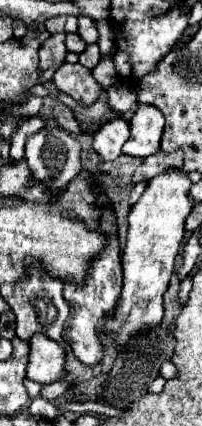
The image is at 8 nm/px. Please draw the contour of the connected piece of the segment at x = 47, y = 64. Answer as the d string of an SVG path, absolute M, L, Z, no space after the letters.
M52 34L48 40L40 44L40 70L48 70L52 66L60 68L64 64L66 46L64 46L64 34Z

